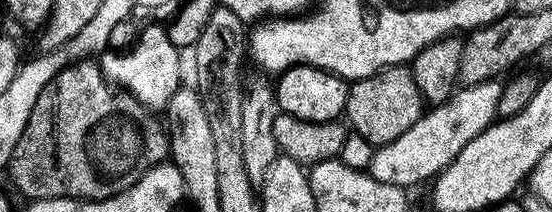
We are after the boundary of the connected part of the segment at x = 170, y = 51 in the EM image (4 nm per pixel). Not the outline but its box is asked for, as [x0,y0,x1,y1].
[97,25,181,112]

